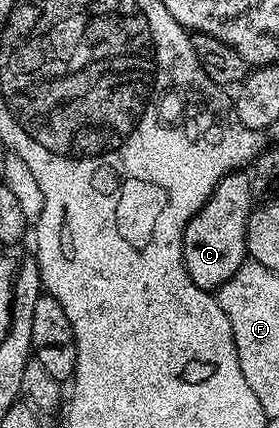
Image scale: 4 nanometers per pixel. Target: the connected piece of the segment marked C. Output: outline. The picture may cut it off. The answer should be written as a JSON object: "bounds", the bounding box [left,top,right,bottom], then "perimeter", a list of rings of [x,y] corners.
{"bounds":[183,170,254,293],"perimeter":[[[241,170],[228,172],[219,186],[215,186],[211,198],[207,198],[207,202],[193,215],[191,222],[187,222],[187,230],[183,234],[183,262],[195,286],[205,292],[216,293],[245,263],[247,226],[254,207],[248,175]]]}

